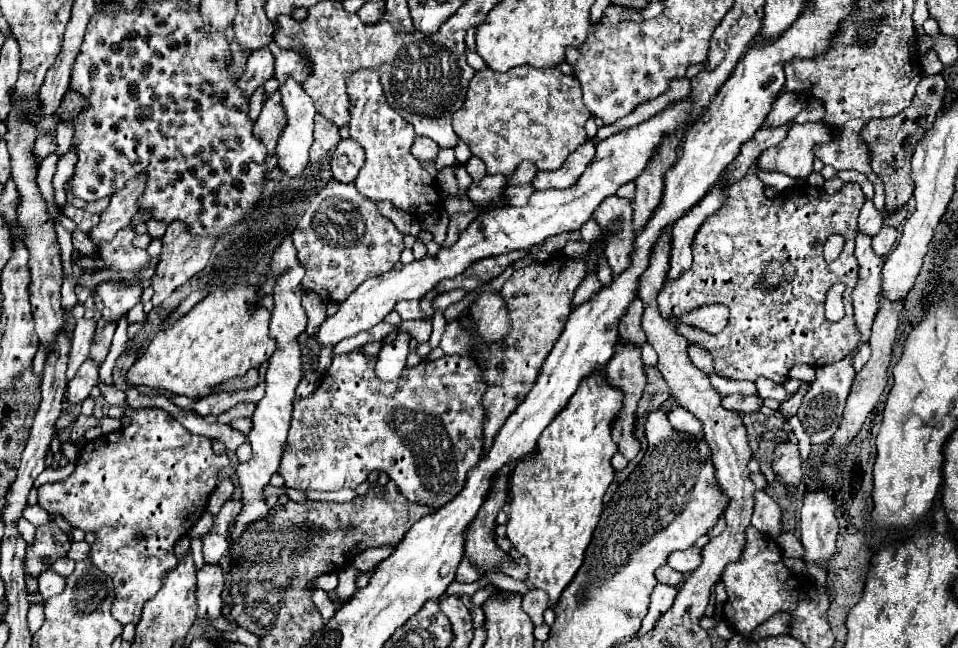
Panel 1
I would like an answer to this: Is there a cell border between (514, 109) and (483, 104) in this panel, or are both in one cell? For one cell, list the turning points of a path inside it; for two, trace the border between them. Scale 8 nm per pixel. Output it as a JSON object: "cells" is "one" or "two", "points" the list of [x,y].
{"cells":"one","points":[[486,109]]}

